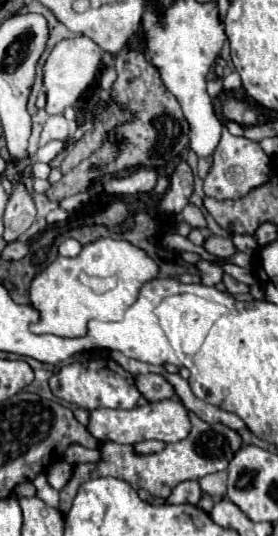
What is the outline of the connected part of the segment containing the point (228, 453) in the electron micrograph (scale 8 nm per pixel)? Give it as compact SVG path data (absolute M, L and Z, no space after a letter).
M190 413L192 419L192 431L186 439L176 441L176 443L168 443L160 453L152 453L152 455L138 455L134 451L132 445L118 445L118 443L102 443L100 445L100 461L98 463L82 463L82 465L74 465L72 469L72 479L66 483L66 487L60 489L60 511L68 513L72 499L76 497L78 487L88 481L88 479L96 479L96 477L116 477L122 479L126 483L130 483L134 489L146 489L148 493L152 493L154 497L168 497L170 491L188 479L200 479L208 473L216 473L216 471L224 471L228 467L228 459L232 459L232 455L242 447L242 439L236 431L224 427L222 423L210 425L200 421L194 413Z

